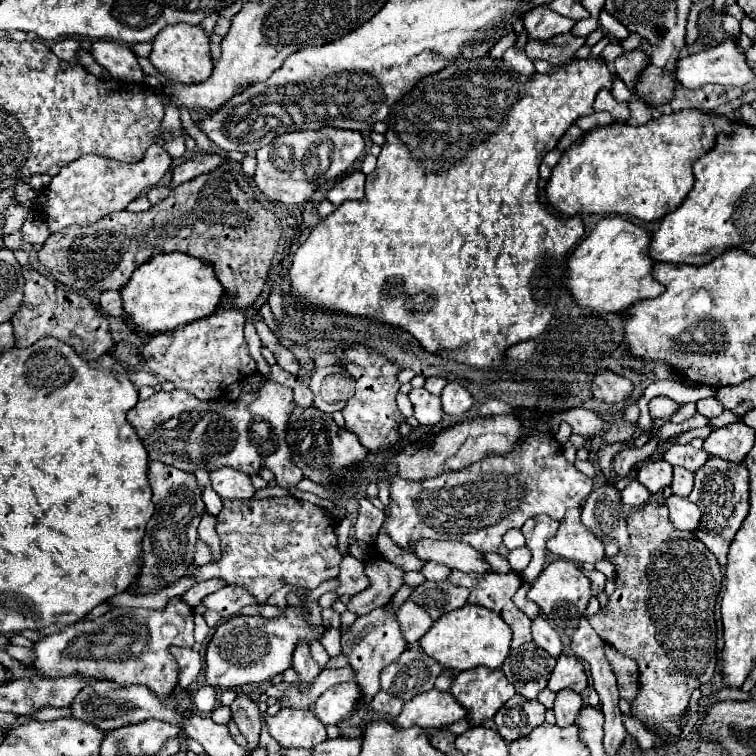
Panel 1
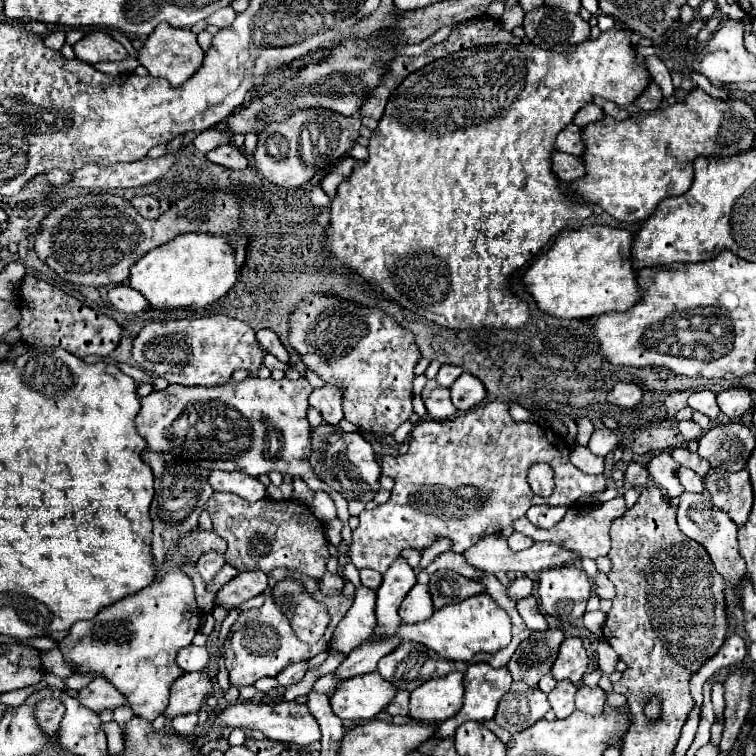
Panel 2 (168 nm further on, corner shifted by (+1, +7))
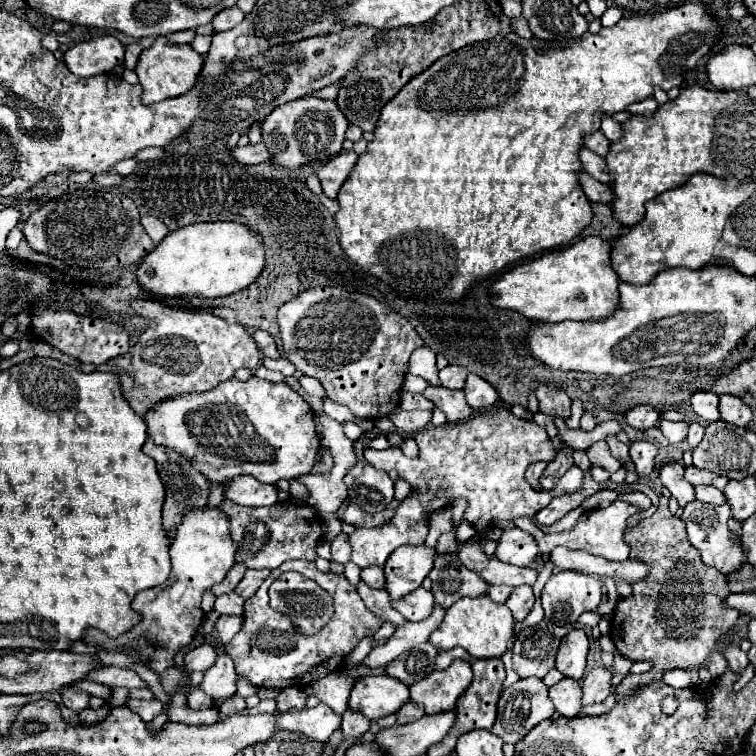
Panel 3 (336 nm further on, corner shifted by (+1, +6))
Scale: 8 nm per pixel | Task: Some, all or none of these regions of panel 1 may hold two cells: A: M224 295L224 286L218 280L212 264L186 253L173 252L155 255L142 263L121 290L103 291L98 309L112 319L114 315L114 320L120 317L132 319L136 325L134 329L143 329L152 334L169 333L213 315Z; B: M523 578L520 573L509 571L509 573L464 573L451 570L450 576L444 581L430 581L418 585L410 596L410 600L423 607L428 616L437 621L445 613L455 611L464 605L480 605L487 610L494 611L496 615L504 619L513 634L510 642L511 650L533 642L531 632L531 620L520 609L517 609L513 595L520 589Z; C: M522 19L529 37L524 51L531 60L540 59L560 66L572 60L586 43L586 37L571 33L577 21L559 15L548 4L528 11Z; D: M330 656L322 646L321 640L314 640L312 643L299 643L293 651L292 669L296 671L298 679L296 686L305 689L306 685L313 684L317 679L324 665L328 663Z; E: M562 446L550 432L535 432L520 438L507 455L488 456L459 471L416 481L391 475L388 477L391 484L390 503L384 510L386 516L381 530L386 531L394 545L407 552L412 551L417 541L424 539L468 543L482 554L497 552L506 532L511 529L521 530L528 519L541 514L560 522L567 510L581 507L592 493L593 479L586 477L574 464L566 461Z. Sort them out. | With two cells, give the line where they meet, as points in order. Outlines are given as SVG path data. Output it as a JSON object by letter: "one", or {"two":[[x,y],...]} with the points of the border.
{"A":{"two":[[120,290],[122,307],[126,317]]},"B":{"two":[[446,581],[465,586],[469,590],[466,599],[467,603]]},"C":{"two":[[570,32],[554,34],[544,39],[536,38],[529,40]]},"D":{"two":[[309,644],[309,653],[322,668]]},"E":"one"}

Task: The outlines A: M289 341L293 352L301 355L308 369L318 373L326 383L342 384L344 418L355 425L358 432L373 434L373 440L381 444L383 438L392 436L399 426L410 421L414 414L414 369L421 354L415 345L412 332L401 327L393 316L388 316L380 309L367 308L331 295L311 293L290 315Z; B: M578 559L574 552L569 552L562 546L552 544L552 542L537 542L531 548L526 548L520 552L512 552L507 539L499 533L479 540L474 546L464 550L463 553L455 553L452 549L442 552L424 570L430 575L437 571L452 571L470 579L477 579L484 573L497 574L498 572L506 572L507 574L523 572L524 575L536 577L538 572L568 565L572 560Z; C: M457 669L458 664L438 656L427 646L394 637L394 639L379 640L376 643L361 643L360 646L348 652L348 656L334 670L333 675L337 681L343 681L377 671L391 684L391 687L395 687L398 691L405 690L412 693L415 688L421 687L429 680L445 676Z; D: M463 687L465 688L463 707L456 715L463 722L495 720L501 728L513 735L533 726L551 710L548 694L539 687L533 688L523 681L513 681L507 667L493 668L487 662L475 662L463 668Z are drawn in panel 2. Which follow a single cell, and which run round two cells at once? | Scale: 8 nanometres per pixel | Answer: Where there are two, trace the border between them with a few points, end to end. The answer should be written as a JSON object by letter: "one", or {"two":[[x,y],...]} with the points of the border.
{"A":"one","B":{"two":[[462,553],[463,558],[471,566],[477,567],[483,573]]},"C":{"two":[[401,640],[393,650],[376,664],[376,670]]},"D":{"two":[[513,681],[496,705],[493,718]]}}

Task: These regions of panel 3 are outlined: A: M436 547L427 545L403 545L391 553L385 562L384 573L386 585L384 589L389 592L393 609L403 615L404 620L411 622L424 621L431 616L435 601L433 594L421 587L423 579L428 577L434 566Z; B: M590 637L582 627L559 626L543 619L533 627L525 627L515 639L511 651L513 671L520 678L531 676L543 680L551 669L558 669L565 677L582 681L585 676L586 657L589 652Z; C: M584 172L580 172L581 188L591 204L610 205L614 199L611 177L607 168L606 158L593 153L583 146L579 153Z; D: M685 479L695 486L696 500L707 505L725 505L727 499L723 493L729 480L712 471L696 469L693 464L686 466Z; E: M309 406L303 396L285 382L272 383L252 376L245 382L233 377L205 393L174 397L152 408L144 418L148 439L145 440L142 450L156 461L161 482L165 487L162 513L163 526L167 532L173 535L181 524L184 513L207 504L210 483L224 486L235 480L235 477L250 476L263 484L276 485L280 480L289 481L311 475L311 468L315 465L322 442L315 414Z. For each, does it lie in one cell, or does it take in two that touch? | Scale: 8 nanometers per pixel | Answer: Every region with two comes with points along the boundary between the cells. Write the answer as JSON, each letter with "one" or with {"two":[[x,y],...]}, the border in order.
{"A":{"two":[[420,587],[418,586],[405,595],[391,601]]},"B":{"two":[[573,627],[558,644],[554,658],[555,667]]},"C":{"two":[[584,172],[597,180],[609,185]]},"D":{"two":[[695,487],[698,484],[711,484],[722,491]]},"E":{"two":[[148,438],[156,444],[179,452],[210,482]]}}

